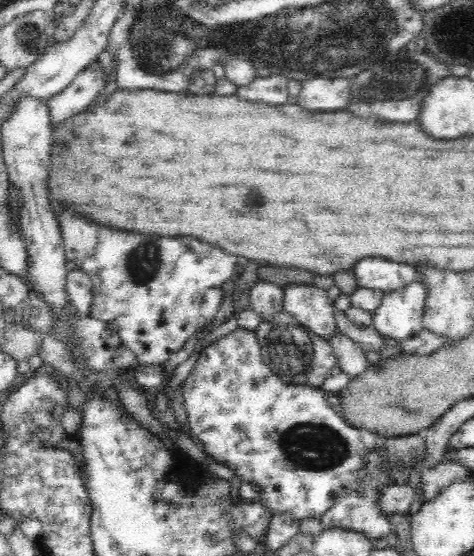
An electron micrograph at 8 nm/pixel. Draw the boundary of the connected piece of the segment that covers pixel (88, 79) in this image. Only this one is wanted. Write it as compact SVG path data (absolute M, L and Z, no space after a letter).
M101 63L88 65L60 92L47 101L50 129L75 114L83 113L105 89L105 72Z

